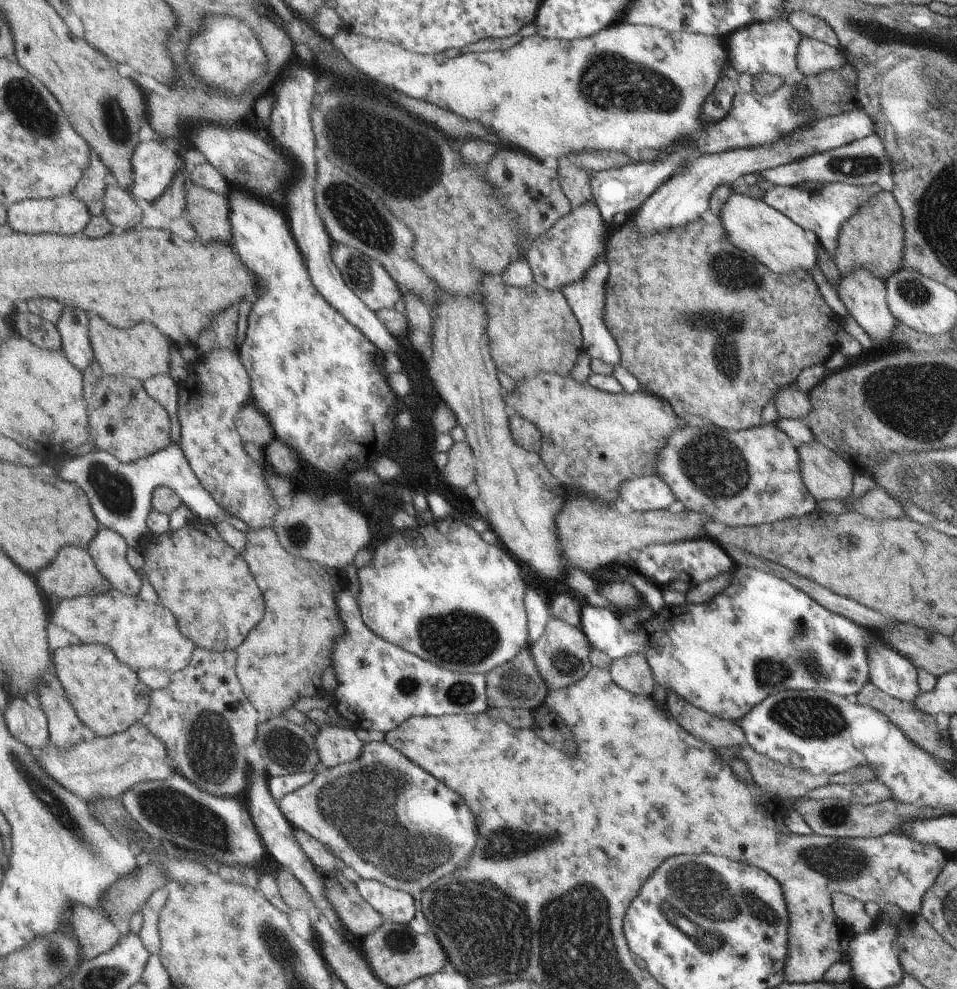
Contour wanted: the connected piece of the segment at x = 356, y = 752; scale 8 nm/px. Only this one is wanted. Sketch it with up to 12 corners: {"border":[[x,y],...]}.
{"border":[[321,727],[315,737],[325,768],[354,762],[355,729]]}

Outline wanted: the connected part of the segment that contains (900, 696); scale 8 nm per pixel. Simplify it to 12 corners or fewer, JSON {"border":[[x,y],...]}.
{"border":[[880,643],[867,648],[872,678],[883,693],[912,703],[918,669]]}

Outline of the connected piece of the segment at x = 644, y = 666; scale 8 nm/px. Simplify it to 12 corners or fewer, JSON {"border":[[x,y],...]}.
{"border":[[642,653],[613,658],[608,669],[628,692],[650,697],[653,670]]}

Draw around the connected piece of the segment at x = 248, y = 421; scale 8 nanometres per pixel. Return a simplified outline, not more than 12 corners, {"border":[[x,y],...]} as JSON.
{"border":[[254,404],[237,414],[246,441],[263,450],[276,434],[270,418]]}

